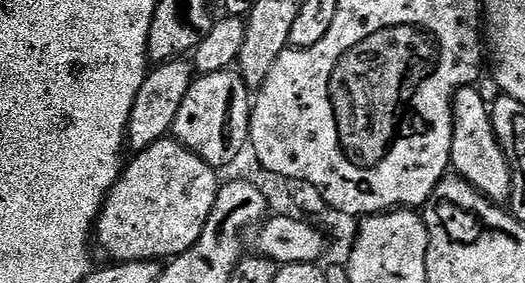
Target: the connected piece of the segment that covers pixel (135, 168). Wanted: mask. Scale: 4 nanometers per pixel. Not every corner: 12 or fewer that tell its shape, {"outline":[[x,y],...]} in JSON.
{"outline":[[178,139],[107,192],[93,239],[117,263],[201,237],[220,181]]}

